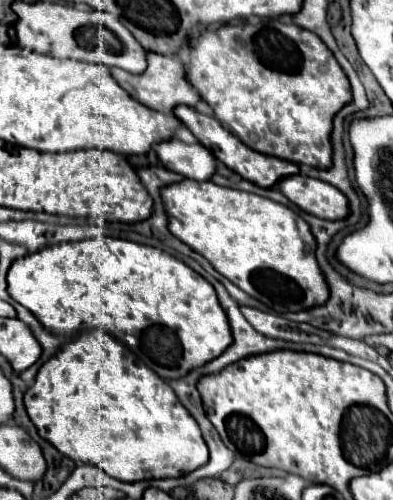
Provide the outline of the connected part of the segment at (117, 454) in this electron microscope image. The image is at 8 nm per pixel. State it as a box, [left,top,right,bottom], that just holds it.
[23,329,209,481]

